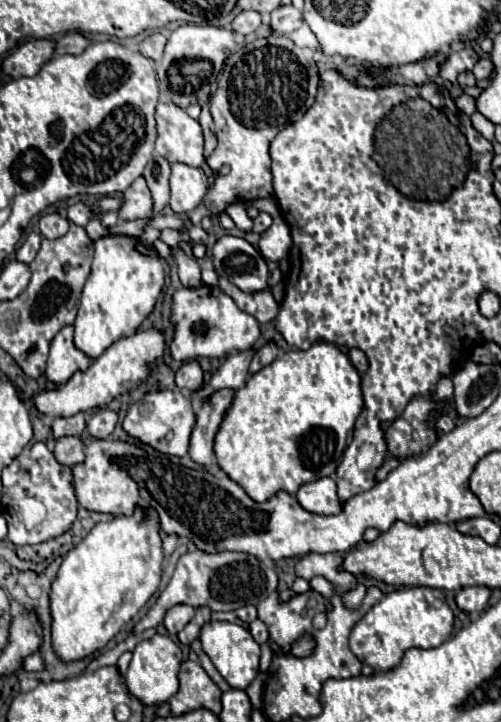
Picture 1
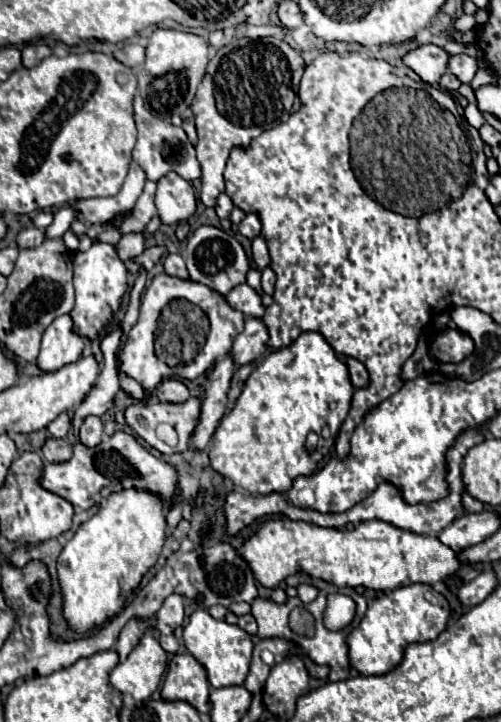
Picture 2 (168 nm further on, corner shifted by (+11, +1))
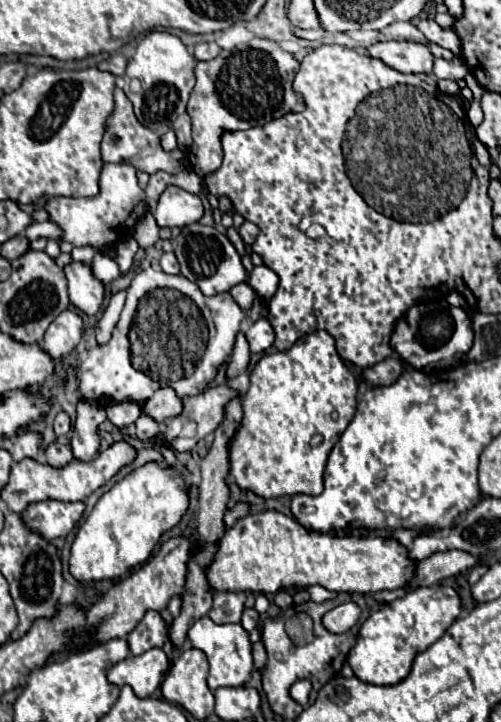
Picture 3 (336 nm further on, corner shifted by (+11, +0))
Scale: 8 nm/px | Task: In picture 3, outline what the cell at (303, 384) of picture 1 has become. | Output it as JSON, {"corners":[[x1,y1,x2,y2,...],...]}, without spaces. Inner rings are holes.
{"corners":[[318,330,318,332,312,332,312,334,306,334,306,336,298,338,294,342,294,346,290,350,286,350,286,352,274,352,274,354,264,356,254,366,254,370,250,372,250,388,248,388,248,392,242,398,242,410,244,410,242,426,236,432,236,436,232,438,232,442,230,442,230,474,234,476,236,484,240,488,244,488,244,490,252,490,254,494,258,494,262,498,280,498,280,496,294,496,294,494,312,494,312,496,318,496,324,490,322,474,324,474,324,466,326,466,328,454,330,454,332,446,338,442,340,434,346,430,348,422,354,418,354,412,356,412,356,394,358,394,358,380,354,378,354,374,346,368,346,364,338,356,338,352,334,348,334,338,328,332,324,332,324,330],[314,434,322,434,324,442,318,444,318,446,312,446,310,440,312,440]]}

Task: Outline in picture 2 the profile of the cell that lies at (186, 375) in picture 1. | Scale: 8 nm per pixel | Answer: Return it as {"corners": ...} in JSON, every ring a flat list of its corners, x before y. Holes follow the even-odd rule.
{"corners":[[170,377,170,379,164,379,158,389,156,389,156,395,160,401,170,401,170,403,182,403,190,397,190,391,188,387,184,385,182,379,176,379,176,377]]}

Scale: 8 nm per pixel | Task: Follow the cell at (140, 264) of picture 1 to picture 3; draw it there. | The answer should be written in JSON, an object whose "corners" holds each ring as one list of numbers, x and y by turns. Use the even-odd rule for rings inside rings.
{"corners":[[72,262,64,266,64,274,68,280,70,302,82,312,94,316,104,300,104,284,94,278,88,264]]}

